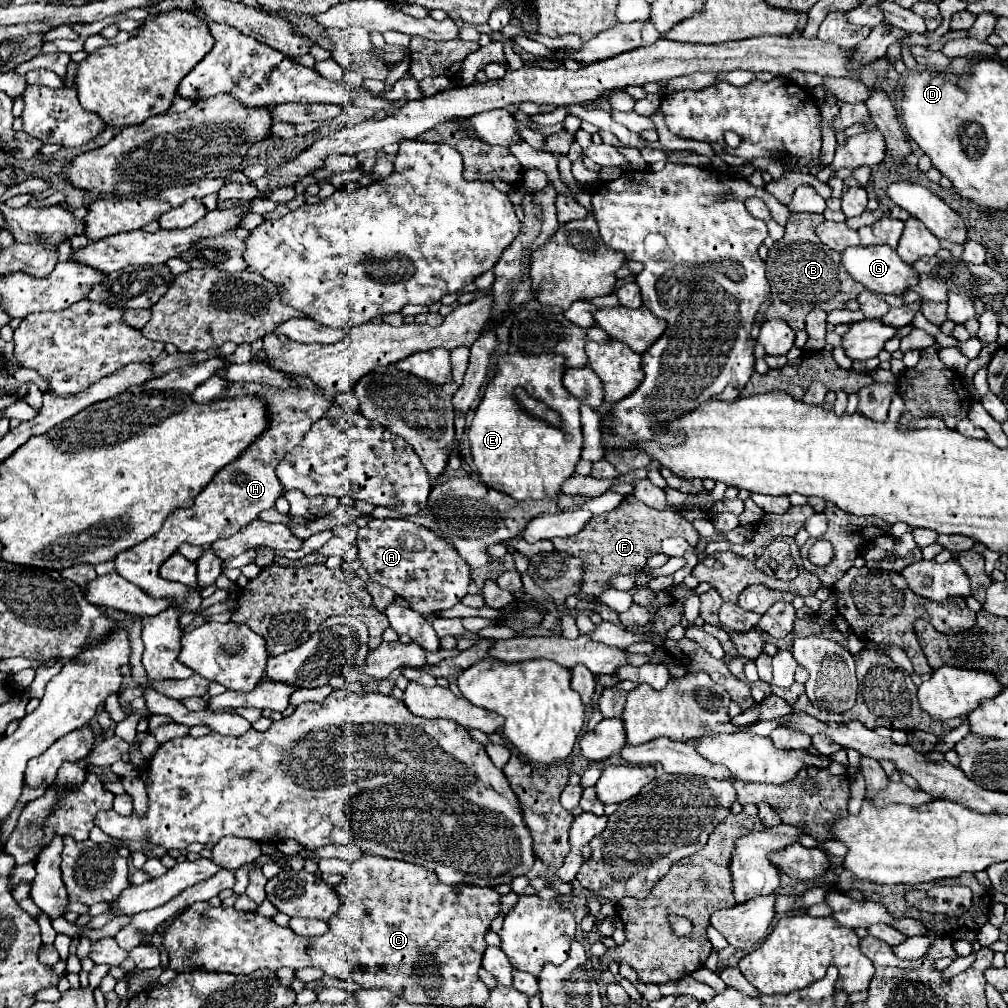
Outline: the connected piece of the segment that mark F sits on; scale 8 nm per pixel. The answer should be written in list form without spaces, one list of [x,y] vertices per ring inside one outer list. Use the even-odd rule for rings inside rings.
[[[626,496],[622,504],[602,516],[592,516],[590,522],[578,536],[568,538],[554,538],[552,544],[558,552],[568,556],[576,556],[584,562],[584,576],[582,576],[582,592],[588,596],[598,596],[602,592],[602,584],[610,580],[614,574],[636,572],[638,568],[646,566],[646,558],[660,552],[660,542],[668,536],[680,536],[690,544],[698,542],[698,532],[694,526],[676,512],[662,512],[654,510],[640,500]]]

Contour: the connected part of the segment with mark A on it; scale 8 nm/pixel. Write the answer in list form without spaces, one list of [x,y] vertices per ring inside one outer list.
[[[368,520],[368,524],[358,530],[358,550],[358,558],[368,570],[370,580],[380,582],[394,590],[394,594],[406,598],[420,614],[452,608],[468,594],[470,566],[450,542],[410,520]]]

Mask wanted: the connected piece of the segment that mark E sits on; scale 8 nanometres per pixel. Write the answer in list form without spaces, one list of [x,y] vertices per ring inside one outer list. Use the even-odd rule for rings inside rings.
[[[522,352],[516,354],[506,354],[504,358],[498,360],[498,372],[486,386],[484,398],[480,400],[474,420],[468,428],[468,438],[470,438],[470,452],[478,470],[480,480],[514,500],[526,500],[526,498],[546,498],[546,496],[558,496],[562,490],[562,484],[574,474],[576,464],[580,460],[582,452],[582,422],[580,422],[580,400],[574,398],[572,394],[566,392],[562,384],[562,372],[564,372],[564,360],[558,354],[542,354],[542,356],[522,356]],[[516,386],[526,388],[526,392],[538,400],[548,402],[548,406],[556,408],[562,414],[562,428],[554,428],[542,420],[528,418],[522,408],[518,408],[512,390]]]

